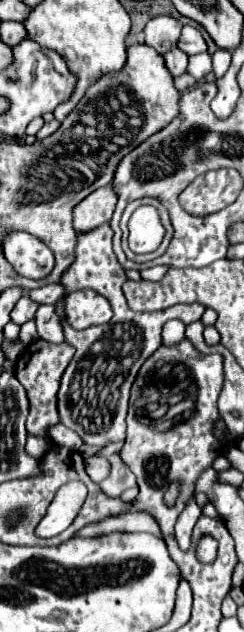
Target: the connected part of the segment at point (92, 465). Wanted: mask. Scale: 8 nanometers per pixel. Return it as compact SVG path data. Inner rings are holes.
M92 456L92 458L86 460L86 474L88 474L94 482L104 480L104 478L108 476L108 470L110 470L110 464L108 464L106 460L102 460L102 458Z

